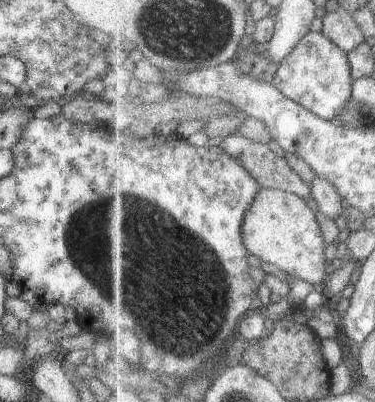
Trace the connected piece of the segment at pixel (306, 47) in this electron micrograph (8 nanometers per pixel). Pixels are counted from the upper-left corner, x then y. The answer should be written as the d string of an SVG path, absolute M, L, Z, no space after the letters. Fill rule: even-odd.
M322 29L320 32L308 33L297 49L281 63L275 84L293 101L301 102L301 105L317 115L336 122L354 97L356 79L349 52Z

